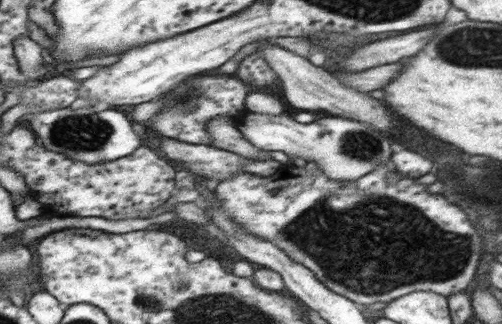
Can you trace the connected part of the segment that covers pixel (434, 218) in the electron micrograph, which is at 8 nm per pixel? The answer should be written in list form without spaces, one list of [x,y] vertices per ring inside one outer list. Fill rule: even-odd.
[[[307,162],[305,166],[300,168],[288,165],[283,167],[283,169],[280,168],[278,174],[266,177],[245,172],[231,179],[217,182],[219,187],[223,187],[227,191],[223,201],[218,204],[245,227],[247,231],[276,243],[287,257],[309,269],[319,283],[323,283],[327,289],[330,289],[333,293],[343,295],[344,298],[350,299],[353,303],[363,303],[363,305],[369,305],[369,303],[373,305],[375,303],[376,306],[377,303],[387,303],[412,291],[432,291],[447,297],[460,292],[461,289],[465,289],[467,283],[475,275],[475,267],[477,267],[477,261],[479,261],[479,255],[481,255],[481,237],[479,237],[475,225],[469,221],[468,213],[465,213],[463,209],[459,209],[457,205],[449,203],[445,197],[441,197],[441,194],[428,193],[425,190],[425,184],[419,184],[415,182],[415,178],[405,174],[397,172],[397,181],[394,184],[387,183],[385,175],[387,175],[388,170],[394,169],[387,164],[380,163],[379,166],[369,171],[368,174],[357,178],[353,182],[338,182],[337,180],[329,179],[315,162]]]

